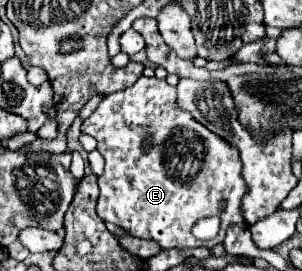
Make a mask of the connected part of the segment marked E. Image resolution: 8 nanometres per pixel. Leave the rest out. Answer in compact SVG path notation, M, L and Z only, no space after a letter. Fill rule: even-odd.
M141 77L129 89L119 93L111 93L103 97L99 107L93 111L89 119L83 121L81 131L93 135L97 139L97 151L105 159L105 173L99 177L99 201L97 213L103 221L111 221L117 227L125 229L129 235L139 239L151 239L161 249L193 249L193 247L213 247L225 239L225 231L231 223L241 223L239 199L243 197L245 183L241 177L239 151L235 147L227 147L223 139L217 139L215 133L207 131L201 123L195 123L191 115L179 111L175 107L175 87L157 77ZM145 135L155 139L155 147L149 153L141 151L141 141ZM227 201L225 211L221 213L221 229L219 235L211 241L199 241L193 237L191 227L203 217L211 217L219 213L219 203Z

